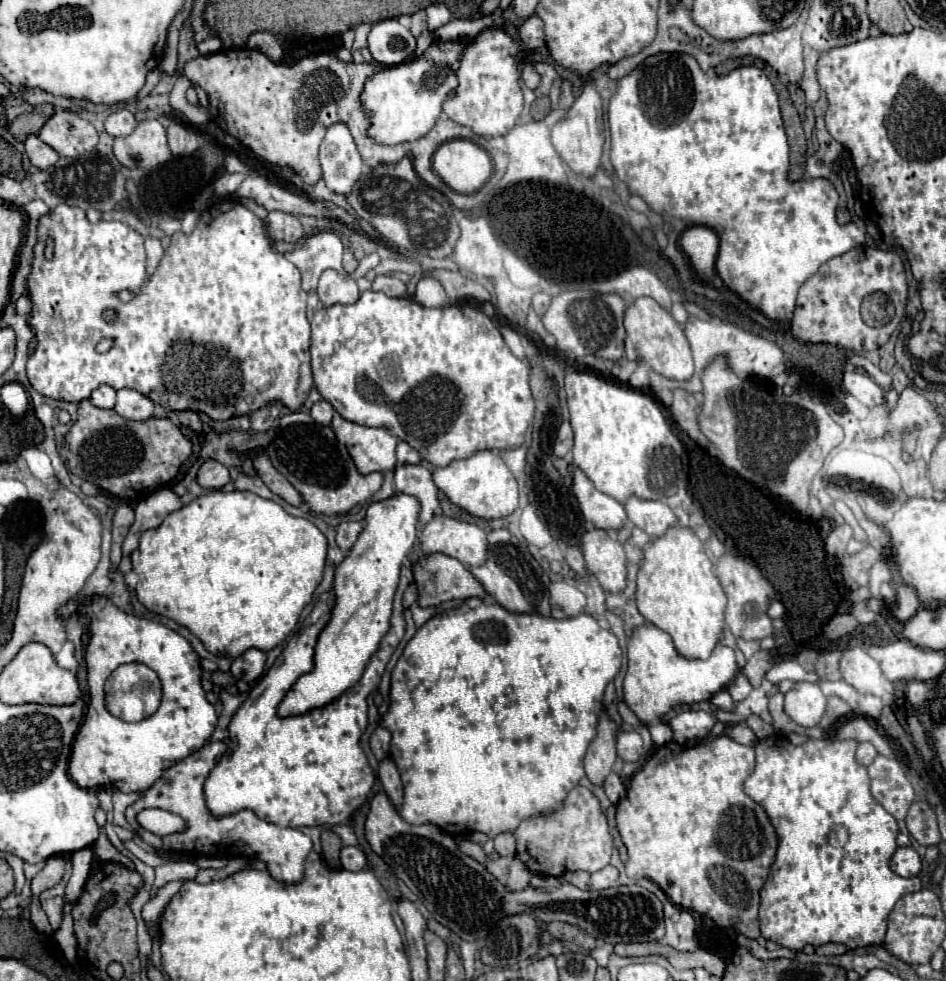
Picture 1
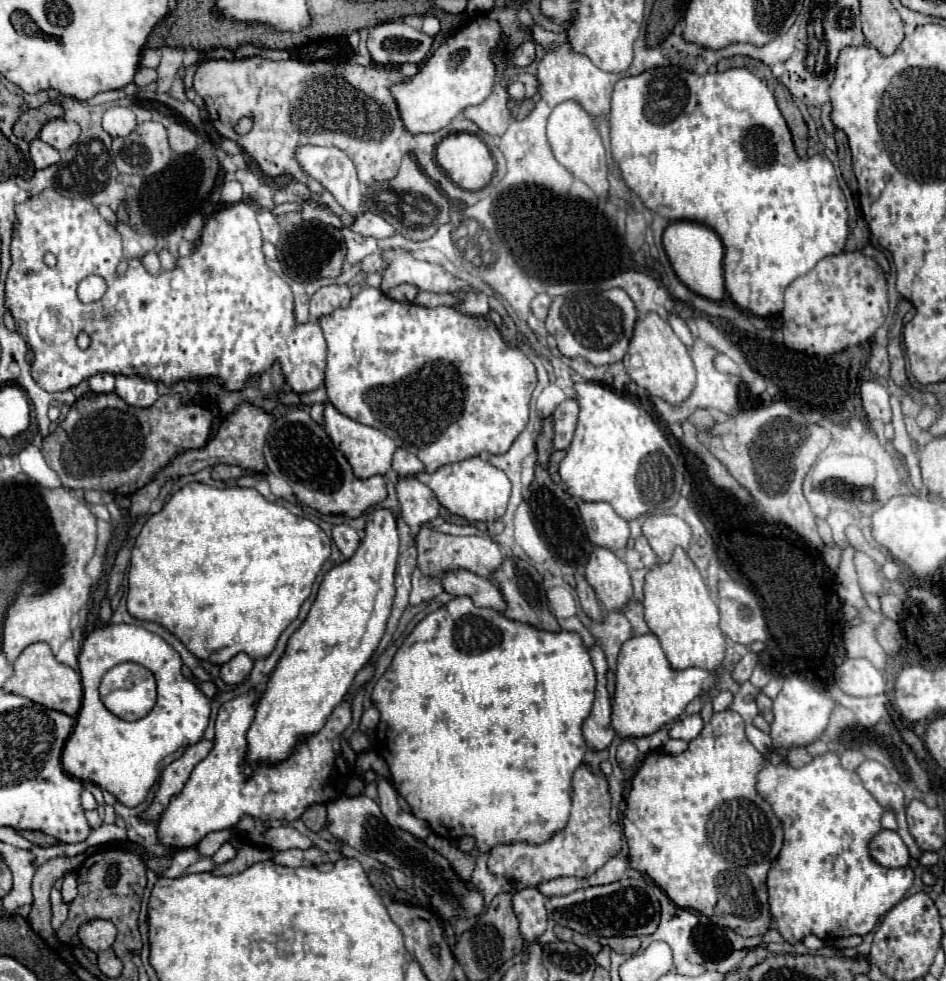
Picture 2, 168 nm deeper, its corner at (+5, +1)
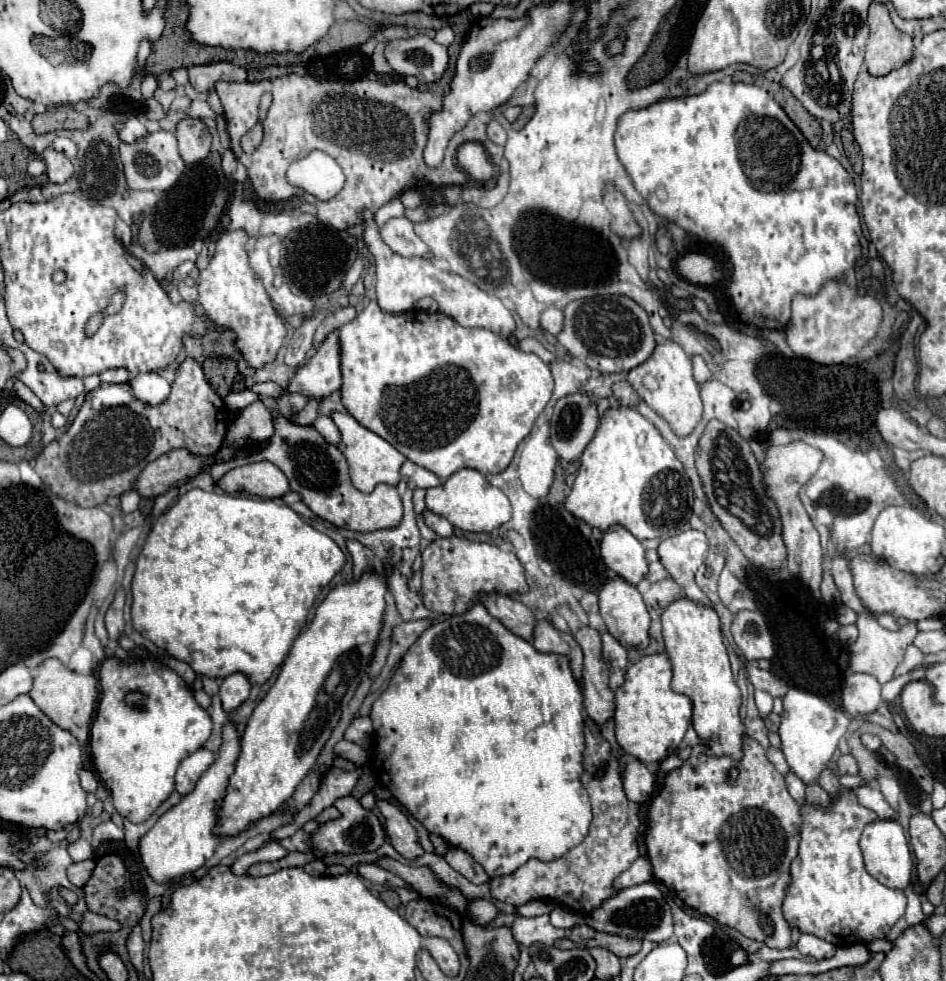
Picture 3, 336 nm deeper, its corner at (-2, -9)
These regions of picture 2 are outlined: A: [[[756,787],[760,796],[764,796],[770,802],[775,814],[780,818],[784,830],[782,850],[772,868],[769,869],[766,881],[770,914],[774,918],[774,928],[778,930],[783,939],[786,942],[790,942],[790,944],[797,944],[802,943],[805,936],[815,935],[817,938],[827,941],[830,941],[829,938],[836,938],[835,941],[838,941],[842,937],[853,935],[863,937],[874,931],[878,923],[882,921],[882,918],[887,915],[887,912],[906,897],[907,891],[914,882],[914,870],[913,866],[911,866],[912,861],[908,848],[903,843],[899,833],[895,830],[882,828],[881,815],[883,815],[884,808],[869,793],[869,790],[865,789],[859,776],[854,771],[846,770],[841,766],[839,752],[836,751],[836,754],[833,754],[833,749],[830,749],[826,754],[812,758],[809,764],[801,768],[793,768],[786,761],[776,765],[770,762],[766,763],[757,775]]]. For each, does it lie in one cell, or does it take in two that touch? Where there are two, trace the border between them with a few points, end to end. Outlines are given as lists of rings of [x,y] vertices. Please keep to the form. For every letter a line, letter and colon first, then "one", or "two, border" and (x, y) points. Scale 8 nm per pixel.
A: two, border (882, 829), (868, 842), (868, 854), (877, 863), (885, 867), (910, 865)

